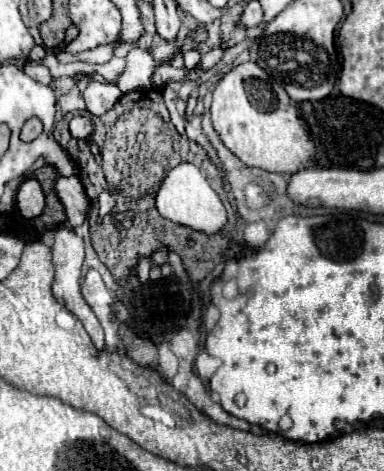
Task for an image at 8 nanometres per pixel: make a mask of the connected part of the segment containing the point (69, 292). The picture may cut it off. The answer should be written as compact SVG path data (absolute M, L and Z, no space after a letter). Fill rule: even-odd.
M60 225L54 235L56 235L56 241L52 245L52 263L56 267L56 275L54 275L54 283L52 283L52 293L54 293L58 303L62 303L70 313L74 313L82 321L82 325L88 331L94 347L98 351L104 351L104 331L102 331L102 327L98 327L96 315L92 313L92 309L88 307L88 303L84 301L84 297L80 293L80 277L82 277L82 263L84 263L84 243L74 231L68 231L64 225Z

